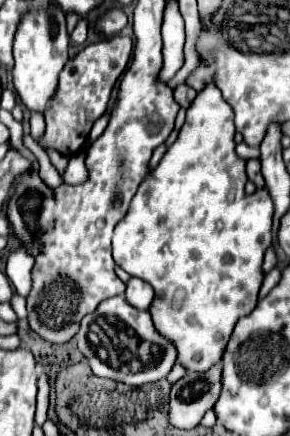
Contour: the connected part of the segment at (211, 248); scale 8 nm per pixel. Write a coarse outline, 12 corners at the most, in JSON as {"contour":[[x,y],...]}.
{"contour":[[208,82],[112,238],[186,372],[220,362],[272,244]]}

